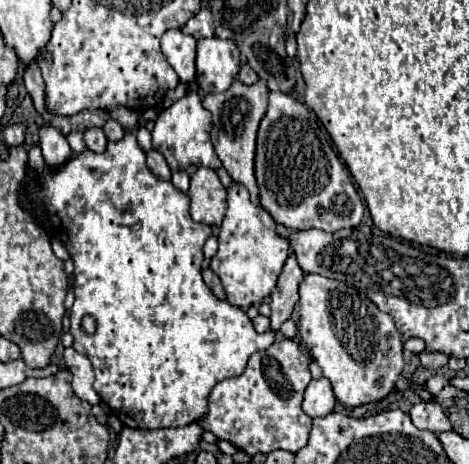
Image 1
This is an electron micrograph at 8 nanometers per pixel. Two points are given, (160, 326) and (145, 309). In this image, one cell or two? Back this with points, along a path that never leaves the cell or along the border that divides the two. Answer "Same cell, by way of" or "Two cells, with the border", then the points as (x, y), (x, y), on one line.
Same cell, by way of (150, 331)

